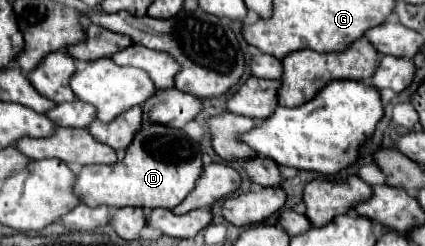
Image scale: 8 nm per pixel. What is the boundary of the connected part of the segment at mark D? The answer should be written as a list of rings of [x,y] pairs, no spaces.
[[[160,123],[144,125],[126,149],[126,163],[118,161],[114,165],[86,165],[76,175],[74,193],[86,205],[110,205],[110,207],[140,207],[172,209],[192,191],[198,175],[202,171],[200,151],[196,143],[186,137],[180,129],[172,129]]]

